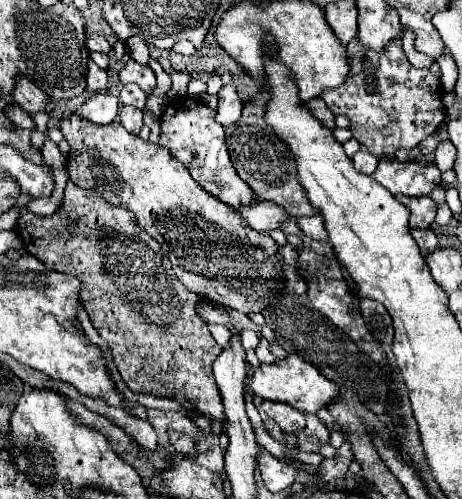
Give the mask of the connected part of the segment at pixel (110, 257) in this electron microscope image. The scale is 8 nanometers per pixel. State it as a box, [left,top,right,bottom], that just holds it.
[16,180,226,422]

